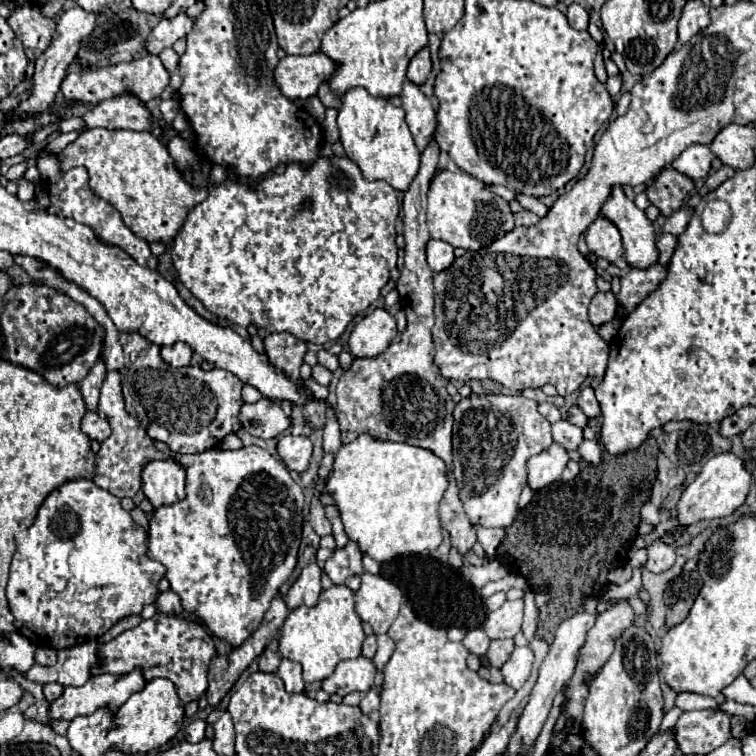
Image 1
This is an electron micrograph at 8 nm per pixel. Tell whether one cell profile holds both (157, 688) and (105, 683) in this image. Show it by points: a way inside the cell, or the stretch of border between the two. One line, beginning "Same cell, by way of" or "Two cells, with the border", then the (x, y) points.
Two cells, with the border (115, 712), (134, 693), (139, 693), (146, 686), (147, 682)

